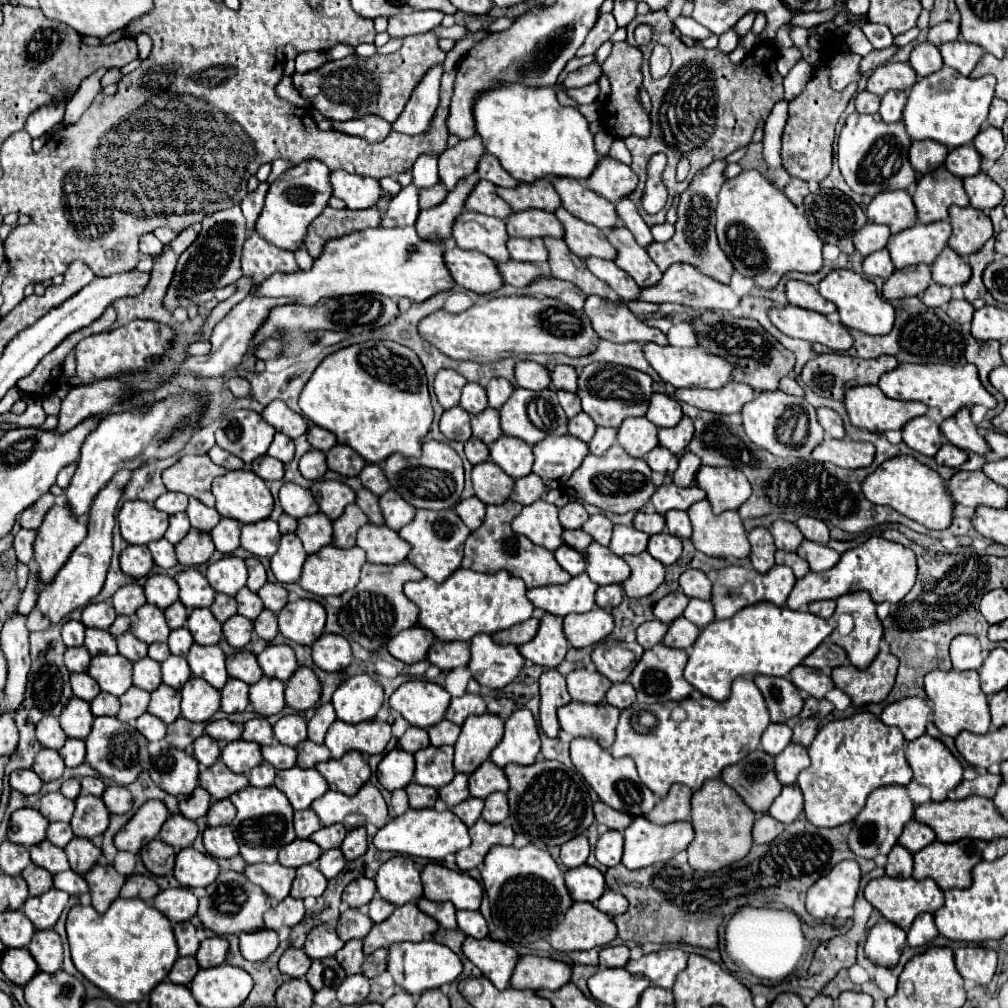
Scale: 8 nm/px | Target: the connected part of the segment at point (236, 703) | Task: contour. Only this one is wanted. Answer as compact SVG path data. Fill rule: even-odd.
M228 678L226 686L220 690L222 694L222 710L226 714L244 712L248 708L248 684L236 678Z

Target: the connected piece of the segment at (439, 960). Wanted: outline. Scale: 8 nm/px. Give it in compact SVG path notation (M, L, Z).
M434 940L418 942L418 944L400 942L390 946L388 972L394 976L394 982L402 986L406 992L410 992L412 996L420 996L424 990L440 988L442 984L450 984L452 980L456 980L462 972L462 962L448 946L438 944Z

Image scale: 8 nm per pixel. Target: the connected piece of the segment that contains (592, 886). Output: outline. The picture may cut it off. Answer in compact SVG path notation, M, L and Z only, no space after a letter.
M582 864L580 868L572 868L566 872L566 888L576 902L582 900L594 904L604 894L606 884L604 876L596 868Z

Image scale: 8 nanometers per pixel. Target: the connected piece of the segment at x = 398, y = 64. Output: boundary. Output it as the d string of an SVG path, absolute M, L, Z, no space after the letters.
M434 32L410 36L404 40L404 46L398 52L388 56L346 56L344 60L328 62L318 70L308 74L294 74L294 86L300 96L310 102L322 116L338 122L346 122L352 118L362 118L364 114L376 114L386 122L394 122L406 102L412 96L412 90L430 70L430 66L442 64L446 54L438 46L438 36Z

